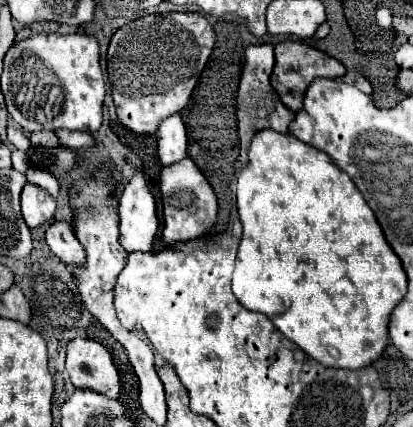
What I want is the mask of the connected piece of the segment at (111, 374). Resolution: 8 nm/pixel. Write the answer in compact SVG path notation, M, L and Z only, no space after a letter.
M75 338L67 344L67 372L75 388L91 388L109 398L119 396L119 372L107 348L95 340Z

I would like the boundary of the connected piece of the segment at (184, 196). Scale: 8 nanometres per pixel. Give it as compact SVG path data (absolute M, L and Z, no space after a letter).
M191 158L165 166L161 172L161 202L163 202L163 240L167 244L185 242L203 236L217 220L217 196L205 174Z

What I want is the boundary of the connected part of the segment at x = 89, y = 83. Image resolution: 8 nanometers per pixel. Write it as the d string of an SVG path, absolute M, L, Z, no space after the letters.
M31 34L29 38L15 42L3 56L3 74L1 74L1 92L5 96L7 110L11 118L25 130L83 130L97 132L103 120L103 74L99 66L99 42L89 34Z

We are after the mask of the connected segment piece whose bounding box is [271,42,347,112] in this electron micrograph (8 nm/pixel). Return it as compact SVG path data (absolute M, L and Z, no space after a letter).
M279 42L275 46L275 70L271 74L271 84L277 90L281 102L293 110L299 112L303 106L303 98L305 98L305 90L307 86L315 80L315 78L341 78L347 70L343 68L343 64L335 58L331 58L329 54L305 44L305 42Z

